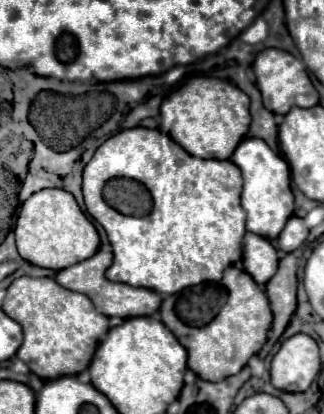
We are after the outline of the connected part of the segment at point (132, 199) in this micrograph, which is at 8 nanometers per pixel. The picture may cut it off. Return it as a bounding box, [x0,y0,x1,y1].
[83,128,245,296]

